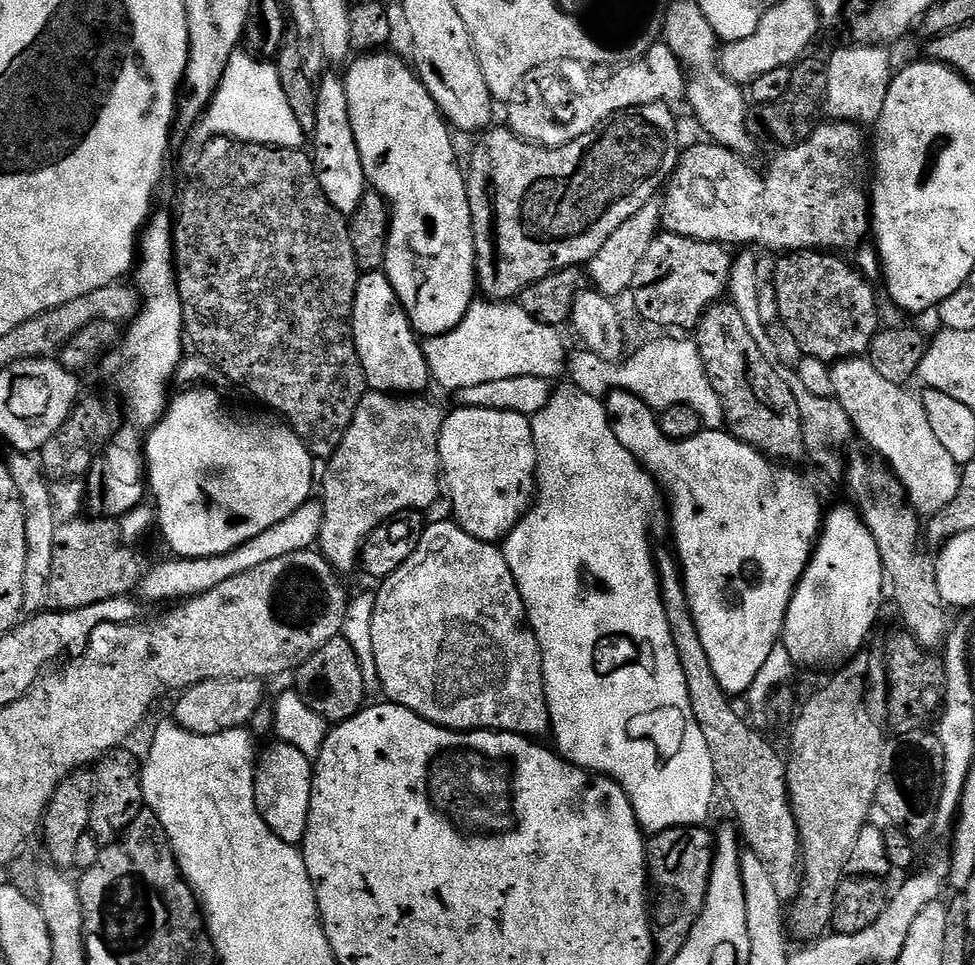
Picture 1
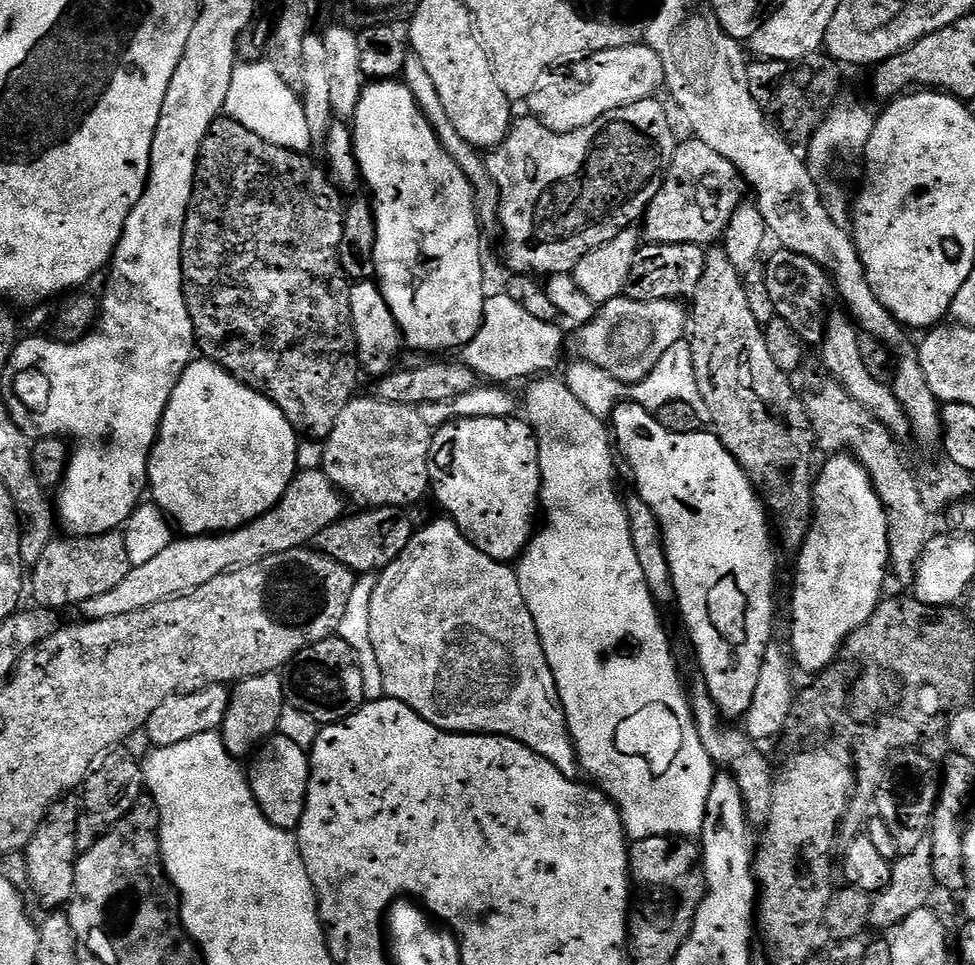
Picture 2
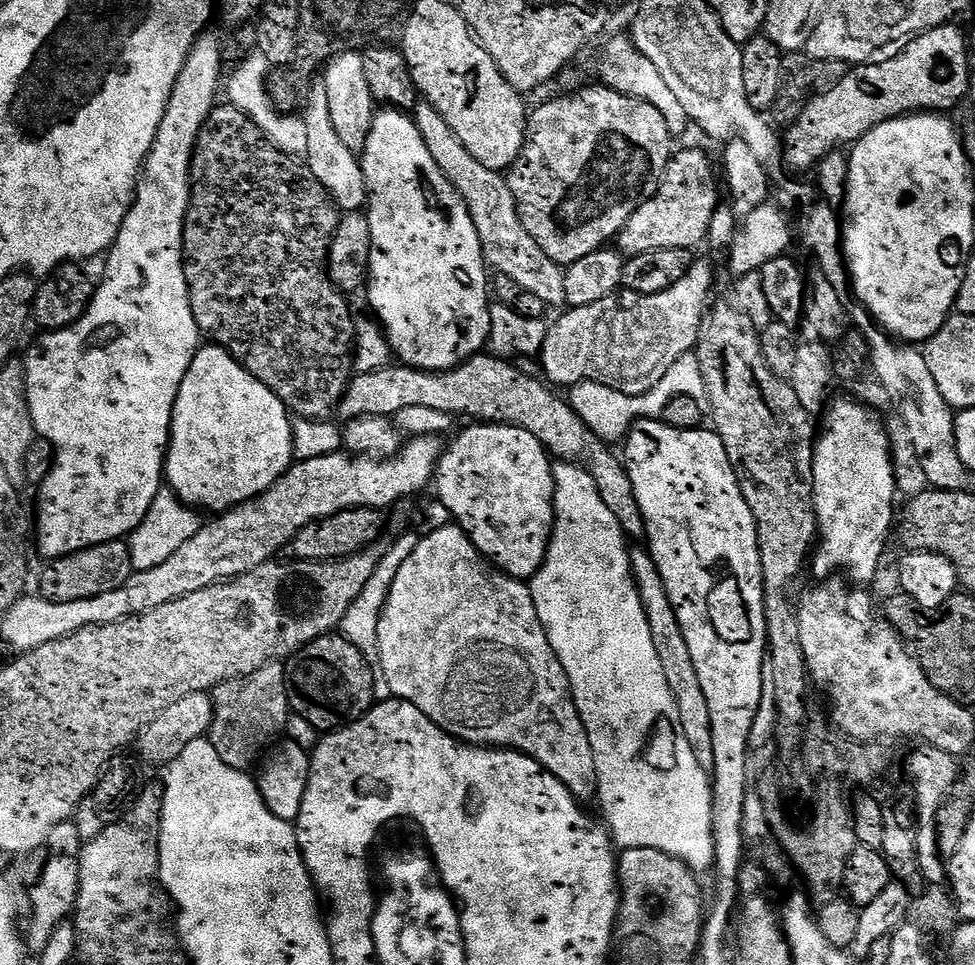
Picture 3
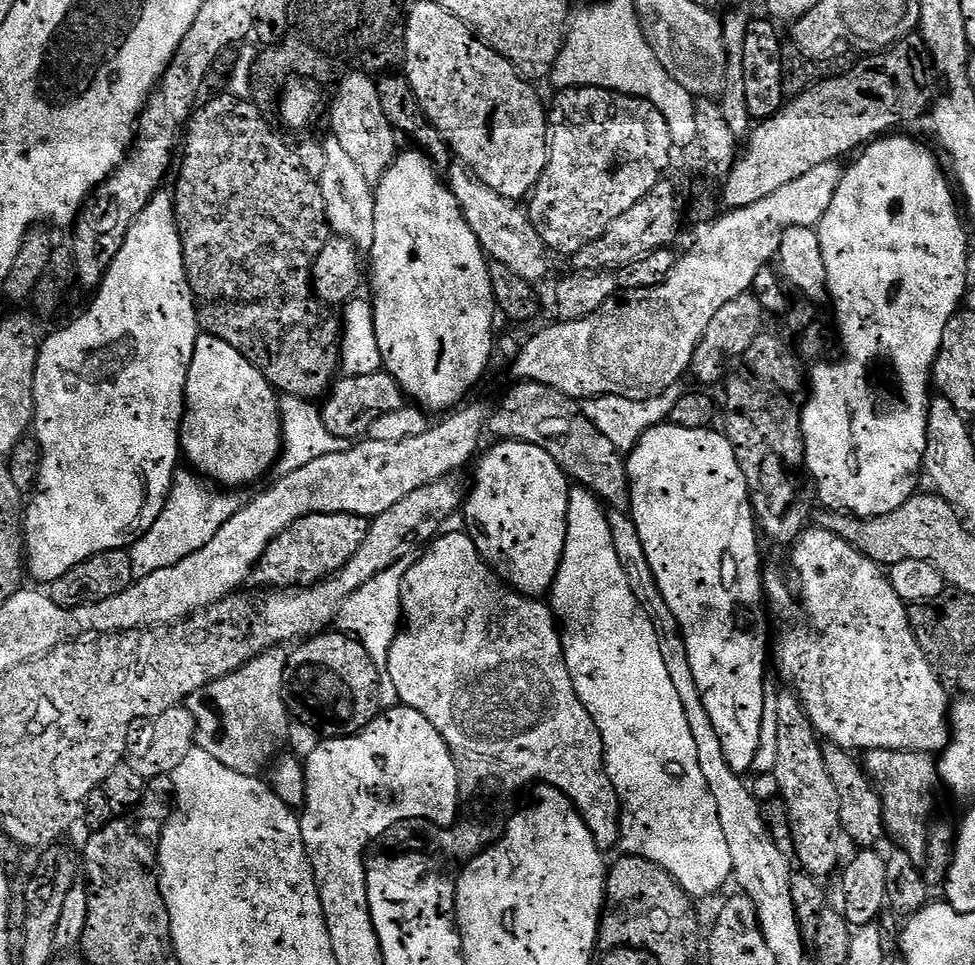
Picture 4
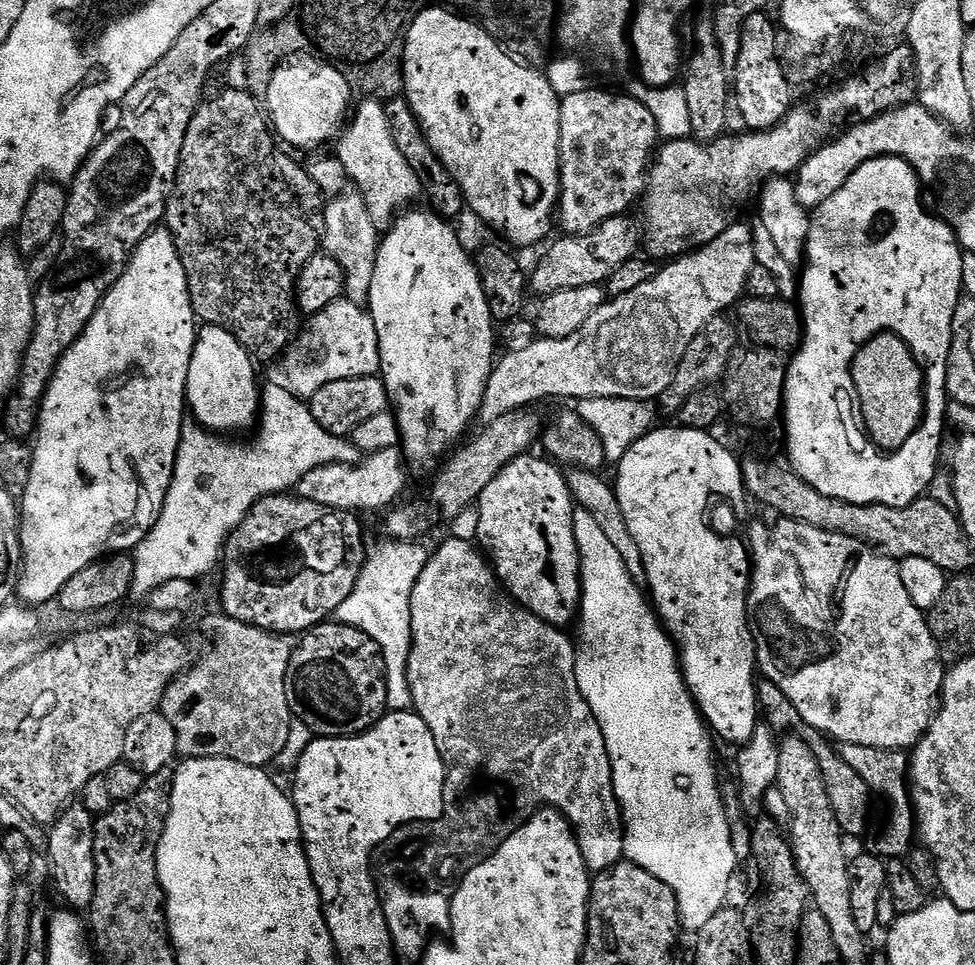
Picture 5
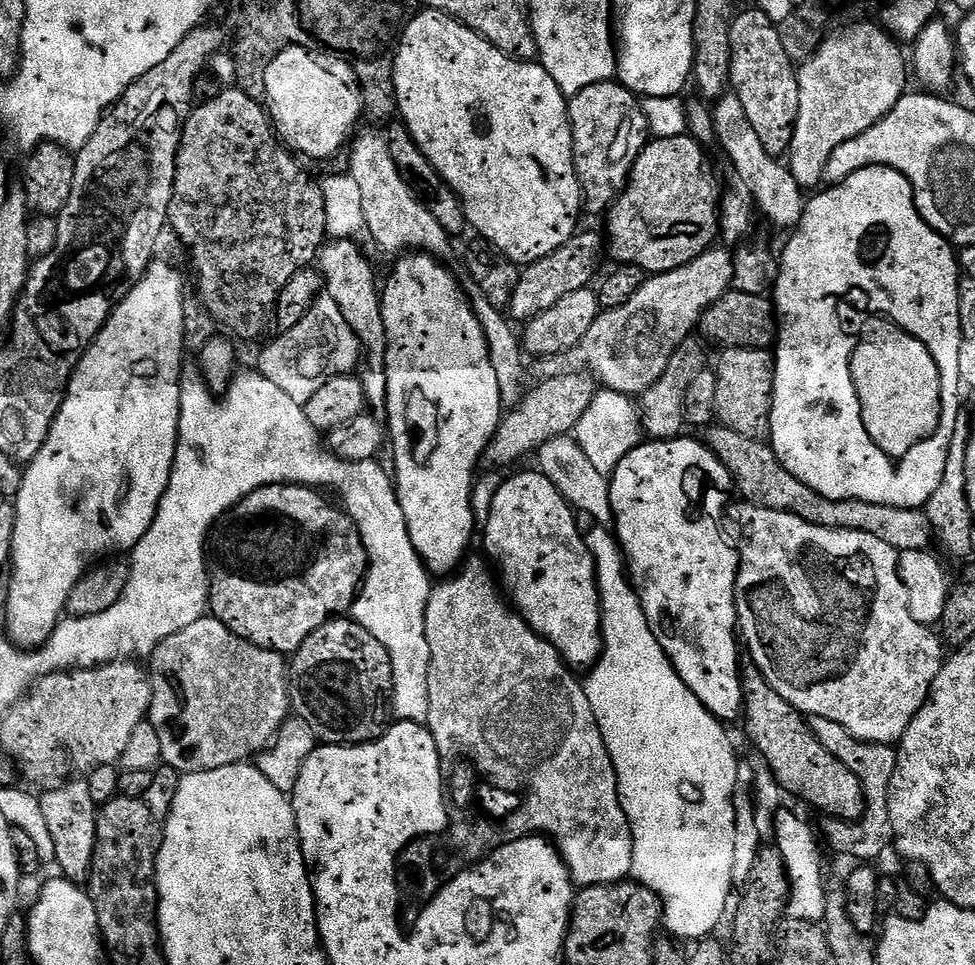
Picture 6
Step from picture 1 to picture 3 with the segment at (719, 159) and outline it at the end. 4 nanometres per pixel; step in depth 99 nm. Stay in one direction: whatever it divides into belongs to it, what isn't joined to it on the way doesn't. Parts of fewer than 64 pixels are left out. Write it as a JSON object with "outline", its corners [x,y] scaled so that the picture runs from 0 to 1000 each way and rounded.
{"outline":[[[702,153],[698,158],[696,154],[686,168],[685,175],[681,177],[677,196],[665,207],[657,207],[644,228],[644,233],[632,246],[631,256],[641,266],[663,263],[667,259],[687,259],[688,257],[714,259],[717,253],[721,254],[725,250],[729,227],[732,226],[735,211],[741,207],[738,195],[734,192],[734,182],[736,187],[735,175],[734,178],[730,175],[730,166],[724,159],[717,158],[714,153]]]}

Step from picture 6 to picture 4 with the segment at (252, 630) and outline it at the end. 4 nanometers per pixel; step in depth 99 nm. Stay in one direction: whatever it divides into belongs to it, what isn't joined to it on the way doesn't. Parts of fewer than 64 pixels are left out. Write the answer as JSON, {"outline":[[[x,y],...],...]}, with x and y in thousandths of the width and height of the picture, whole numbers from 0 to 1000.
{"outline":[[[354,531],[318,533],[314,537],[302,541],[292,551],[285,553],[285,558],[281,558],[277,562],[277,566],[273,566],[269,578],[261,590],[261,601],[267,604],[264,606],[274,607],[279,611],[327,605],[328,602],[335,601],[347,591],[351,591],[355,587],[355,582],[359,582],[359,578],[363,578],[363,570],[367,570],[367,566],[371,566],[371,558],[375,558],[378,542],[379,539],[376,535],[364,535]]]}

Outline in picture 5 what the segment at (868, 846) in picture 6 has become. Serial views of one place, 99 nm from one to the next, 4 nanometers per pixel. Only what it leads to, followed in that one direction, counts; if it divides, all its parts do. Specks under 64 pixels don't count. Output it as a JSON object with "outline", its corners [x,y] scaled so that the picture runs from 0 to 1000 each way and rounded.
{"outline":[[[875,771],[861,772],[862,784],[868,790],[872,790],[872,795],[888,810],[888,815],[893,819],[895,826],[907,828],[907,833],[911,837],[919,837],[919,846],[911,846],[907,850],[907,855],[903,858],[903,867],[895,873],[892,879],[893,886],[904,889],[927,889],[933,882],[931,874],[937,870],[937,838],[933,828],[933,812],[930,806],[933,802],[933,783],[930,778],[918,775],[897,775],[896,773],[876,773]]]}

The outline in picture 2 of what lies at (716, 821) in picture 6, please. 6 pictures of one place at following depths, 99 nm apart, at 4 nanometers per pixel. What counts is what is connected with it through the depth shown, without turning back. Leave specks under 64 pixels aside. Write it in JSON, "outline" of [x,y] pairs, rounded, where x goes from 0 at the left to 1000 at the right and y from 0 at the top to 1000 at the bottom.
{"outline":[[[558,388],[547,393],[537,410],[535,408],[535,431],[541,438],[546,440],[552,458],[554,472],[554,521],[556,523],[556,539],[558,543],[547,554],[546,561],[537,569],[537,575],[532,577],[527,592],[531,599],[531,607],[535,611],[535,620],[539,620],[539,628],[548,640],[548,649],[552,653],[552,661],[558,665],[560,686],[564,686],[564,694],[570,704],[574,726],[581,740],[583,755],[591,774],[591,787],[601,801],[608,804],[617,820],[624,824],[625,829],[636,839],[640,849],[640,861],[649,872],[662,870],[668,866],[684,866],[686,868],[714,868],[717,867],[722,849],[724,848],[724,831],[728,827],[728,815],[732,803],[732,793],[728,781],[720,773],[716,765],[714,749],[710,743],[710,733],[707,722],[702,722],[704,713],[697,710],[697,696],[693,693],[693,684],[689,681],[689,667],[685,664],[685,655],[677,644],[678,631],[669,618],[667,607],[663,603],[663,595],[658,595],[658,582],[654,582],[654,574],[650,570],[650,562],[646,553],[644,527],[641,519],[636,518],[632,511],[632,477],[628,474],[629,457],[626,455],[625,445],[621,436],[601,425],[583,403],[577,393],[568,392],[569,389]]]}

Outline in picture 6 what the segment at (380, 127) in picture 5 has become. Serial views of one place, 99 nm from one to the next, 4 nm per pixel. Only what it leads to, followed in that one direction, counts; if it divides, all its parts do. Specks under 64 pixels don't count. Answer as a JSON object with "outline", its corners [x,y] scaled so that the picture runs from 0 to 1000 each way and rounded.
{"outline":[[[368,139],[360,148],[359,181],[368,192],[371,218],[378,246],[403,265],[431,260],[451,269],[457,269],[464,261],[463,244],[453,237],[445,224],[424,201],[423,195],[411,182],[407,170],[400,163],[397,144],[388,139]]]}

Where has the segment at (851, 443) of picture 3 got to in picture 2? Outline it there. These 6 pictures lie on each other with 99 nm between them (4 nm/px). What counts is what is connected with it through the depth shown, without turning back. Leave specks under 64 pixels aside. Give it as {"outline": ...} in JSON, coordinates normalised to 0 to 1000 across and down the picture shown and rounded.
{"outline":[[[853,470],[835,497],[835,538],[816,580],[816,606],[812,609],[811,683],[825,696],[838,698],[856,688],[862,672],[876,653],[896,636],[907,613],[911,579],[911,534],[885,481],[873,470]]]}

